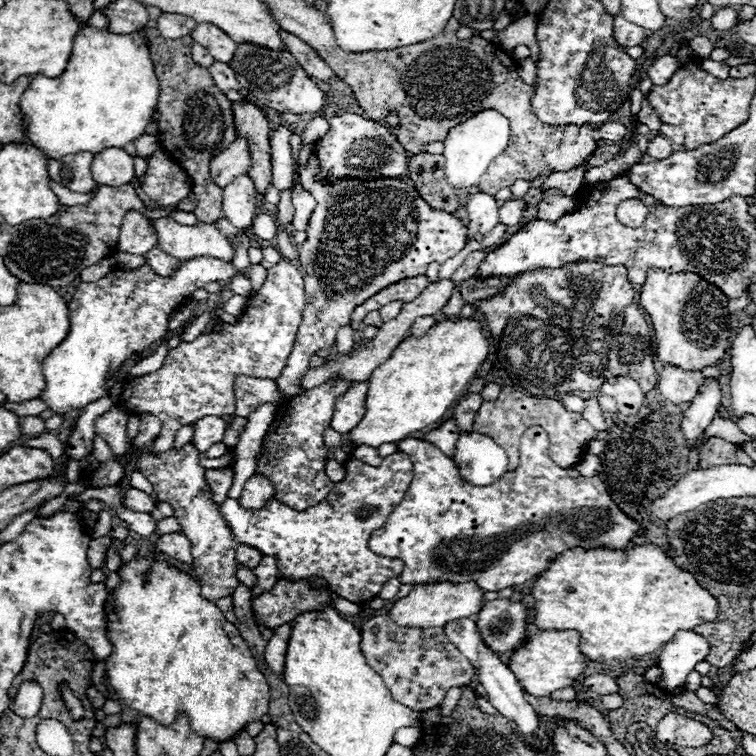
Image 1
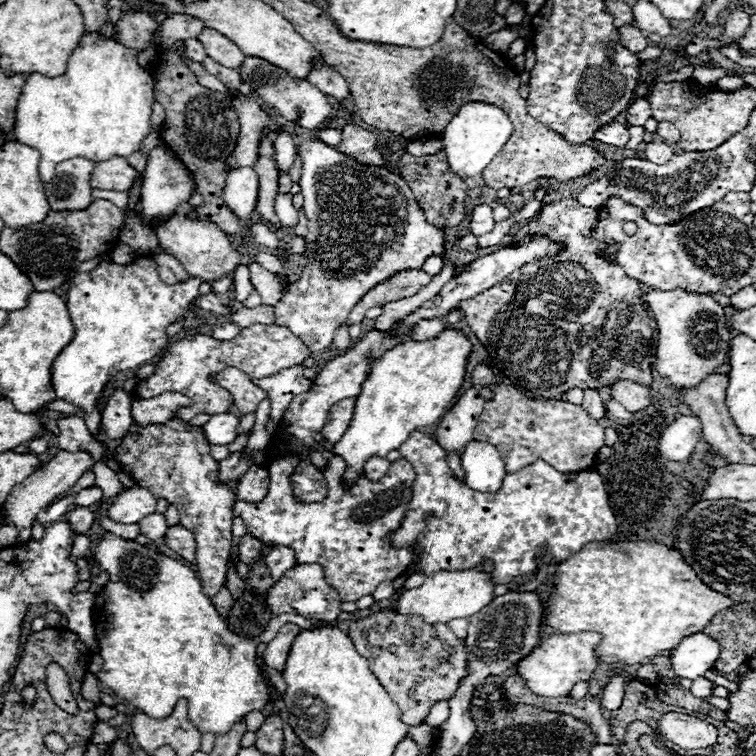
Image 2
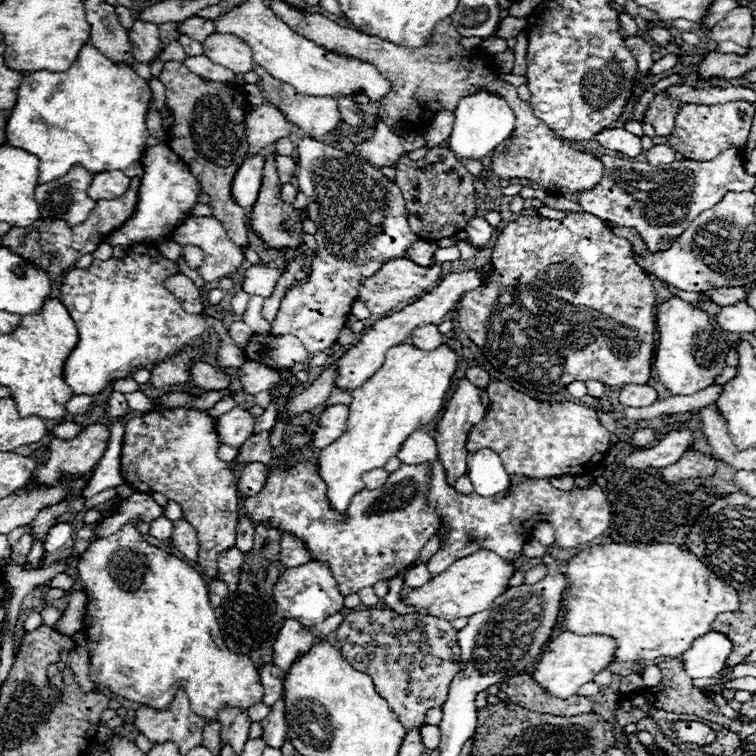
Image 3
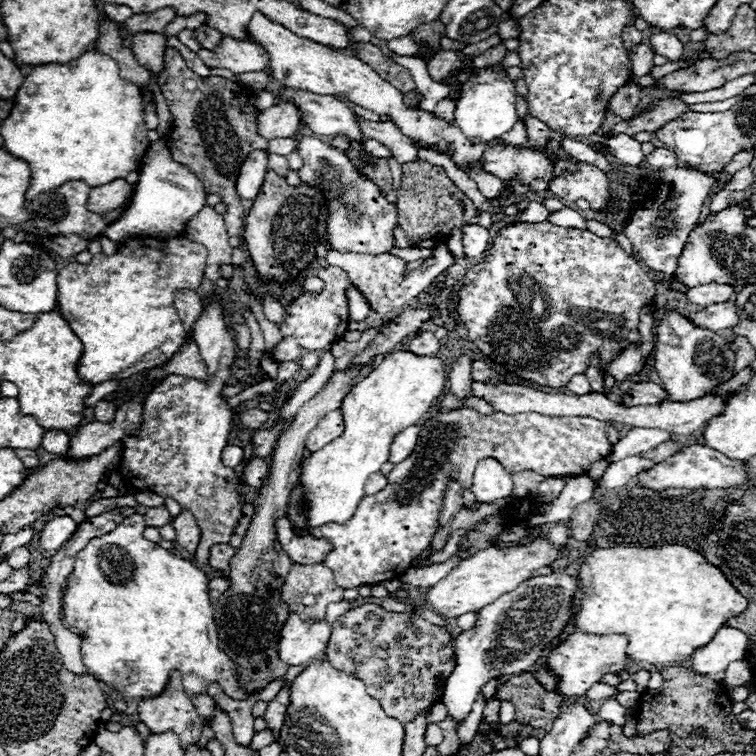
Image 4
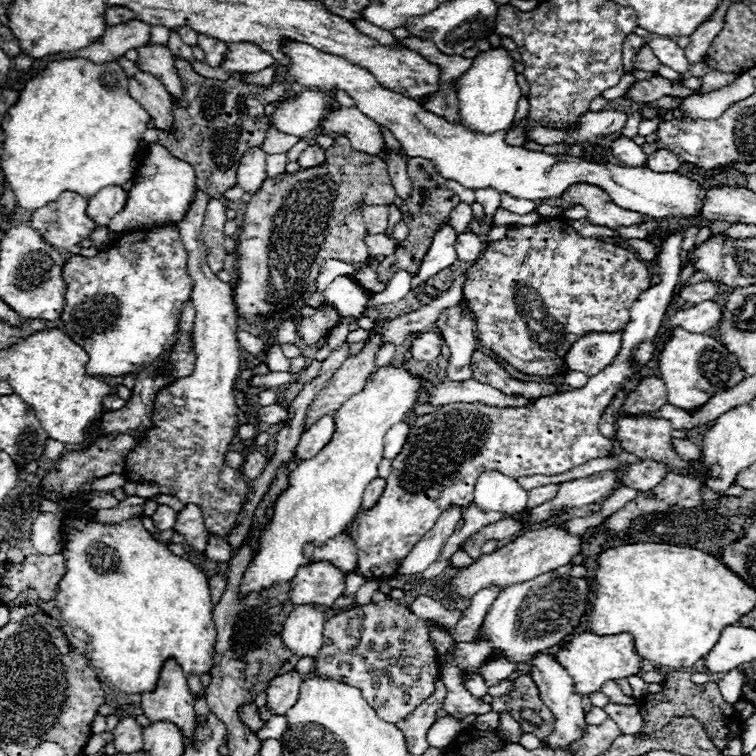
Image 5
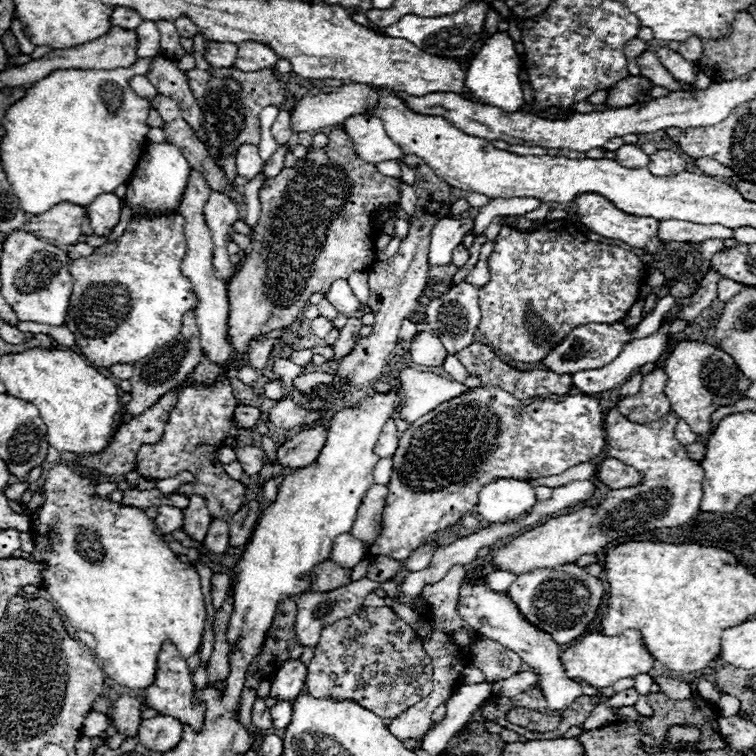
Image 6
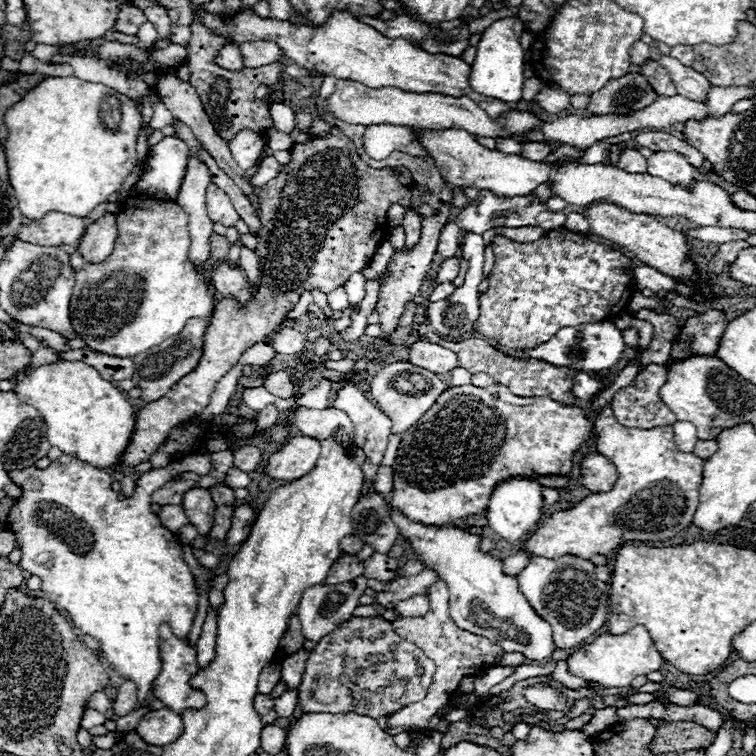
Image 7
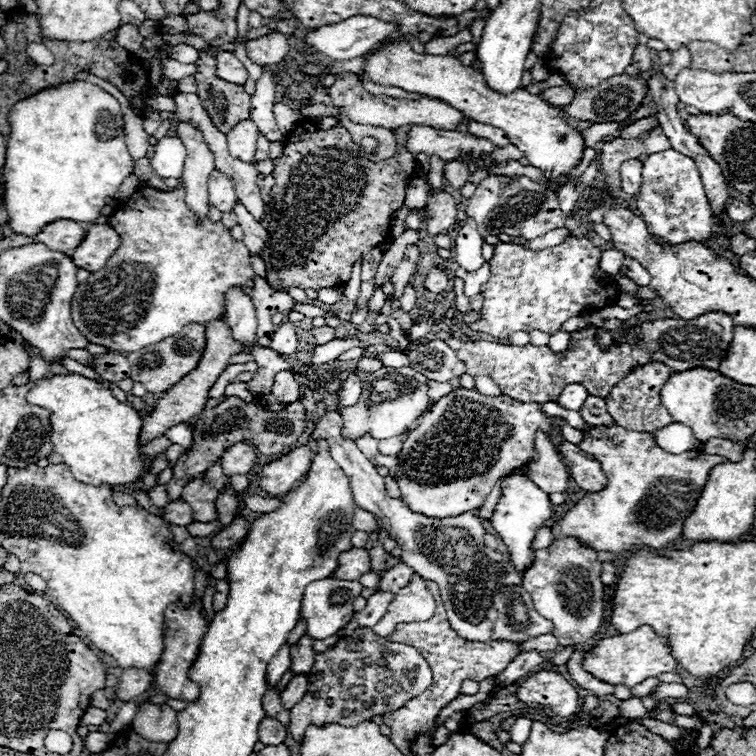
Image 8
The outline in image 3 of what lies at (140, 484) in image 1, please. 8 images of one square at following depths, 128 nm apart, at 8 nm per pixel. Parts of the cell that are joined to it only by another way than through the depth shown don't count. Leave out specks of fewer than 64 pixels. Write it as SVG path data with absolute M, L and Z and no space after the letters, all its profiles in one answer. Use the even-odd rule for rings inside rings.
M134 244L126 250L124 258L94 260L88 268L74 268L64 276L64 280L60 284L60 302L70 312L72 320L76 324L78 336L80 336L78 346L72 350L74 356L68 358L64 364L64 380L76 394L98 394L104 390L104 386L109 384L112 378L116 378L115 380L127 378L140 368L148 368L152 364L158 364L158 362L174 356L178 350L182 350L186 344L190 344L196 336L200 336L208 328L215 329L221 337L221 347L217 350L219 368L239 368L245 362L243 351L234 345L222 321L200 316L200 314L198 316L186 314L182 310L180 302L174 298L174 294L166 290L164 280L174 276L176 270L178 270L176 262L160 256L160 252L154 248L154 244ZM76 298L84 298L86 310L82 310L82 306L74 304Z

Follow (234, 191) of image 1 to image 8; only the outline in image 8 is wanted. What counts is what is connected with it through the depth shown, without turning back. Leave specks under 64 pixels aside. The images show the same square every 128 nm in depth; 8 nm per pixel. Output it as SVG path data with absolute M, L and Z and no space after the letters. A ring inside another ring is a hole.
M242 120L240 124L236 124L236 128L232 128L232 132L226 134L226 144L234 158L242 162L254 162L256 138L258 138L256 124L252 120Z

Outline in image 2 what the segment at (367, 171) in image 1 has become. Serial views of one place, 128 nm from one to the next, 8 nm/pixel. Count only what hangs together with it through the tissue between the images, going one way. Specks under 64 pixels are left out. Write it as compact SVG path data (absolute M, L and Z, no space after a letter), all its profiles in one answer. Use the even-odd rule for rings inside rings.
M346 124L342 130L342 144L336 146L336 150L346 152L346 156L352 156L362 164L370 164L370 166L386 164L376 136L360 126Z

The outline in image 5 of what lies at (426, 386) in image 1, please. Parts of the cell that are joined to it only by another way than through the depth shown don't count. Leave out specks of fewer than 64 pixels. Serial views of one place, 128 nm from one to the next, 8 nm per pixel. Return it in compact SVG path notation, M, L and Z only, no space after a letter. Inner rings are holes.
M402 366L380 368L376 372L376 376L364 386L364 390L360 394L346 400L340 406L340 410L334 412L334 436L332 436L330 444L324 450L320 450L320 454L316 454L312 460L300 462L288 474L288 488L278 496L276 506L274 506L274 514L272 514L270 522L260 532L258 552L254 554L252 564L248 566L248 570L246 570L244 578L242 578L240 598L248 596L250 592L264 592L272 584L290 582L296 576L296 570L300 566L312 562L302 552L304 544L312 542L314 546L322 546L326 540L338 536L356 518L366 486L374 478L378 478L378 464L384 458L384 454L382 454L384 434L392 424L402 422L402 420L408 418L408 412L416 404L420 390L422 390L422 384L416 378L412 378Z

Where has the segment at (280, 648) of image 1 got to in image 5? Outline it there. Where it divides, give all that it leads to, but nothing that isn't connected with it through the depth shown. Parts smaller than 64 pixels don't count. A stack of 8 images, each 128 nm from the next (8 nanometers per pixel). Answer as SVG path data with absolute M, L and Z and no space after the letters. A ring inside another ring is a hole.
M316 604L294 606L292 616L284 622L284 644L292 648L300 658L316 658L322 648L322 628L324 628L324 610Z

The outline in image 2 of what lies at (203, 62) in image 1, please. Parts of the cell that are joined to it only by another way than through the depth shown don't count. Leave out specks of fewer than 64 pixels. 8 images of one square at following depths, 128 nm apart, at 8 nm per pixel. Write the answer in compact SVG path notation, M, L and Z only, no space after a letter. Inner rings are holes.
M188 38L186 40L186 56L194 62L202 62L206 58L206 52L204 52L204 46L200 46L198 40L192 40Z

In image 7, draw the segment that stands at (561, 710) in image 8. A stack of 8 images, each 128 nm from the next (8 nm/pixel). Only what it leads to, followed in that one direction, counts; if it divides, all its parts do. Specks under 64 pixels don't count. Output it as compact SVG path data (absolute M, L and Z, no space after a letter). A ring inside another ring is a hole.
M534 684L534 686L528 686L524 690L524 698L542 708L542 710L554 710L554 712L560 712L566 708L566 696L562 696L556 688L548 686L548 684Z

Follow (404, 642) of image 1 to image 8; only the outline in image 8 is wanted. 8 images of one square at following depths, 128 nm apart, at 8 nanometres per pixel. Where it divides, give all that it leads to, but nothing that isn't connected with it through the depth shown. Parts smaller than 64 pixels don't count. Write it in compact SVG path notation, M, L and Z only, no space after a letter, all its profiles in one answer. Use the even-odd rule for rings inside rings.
M360 628L360 632L356 632L356 636L352 636L352 638L348 636L348 640L338 640L326 652L316 654L310 676L312 676L312 680L310 680L306 696L296 704L296 708L290 710L288 730L296 742L304 740L304 732L310 724L326 726L326 724L336 722L342 726L354 726L364 720L370 720L376 714L396 710L404 702L408 702L412 696L416 696L424 688L428 688L432 682L432 672L416 648L412 648L408 644L396 644L396 642L378 638L372 634L372 628Z

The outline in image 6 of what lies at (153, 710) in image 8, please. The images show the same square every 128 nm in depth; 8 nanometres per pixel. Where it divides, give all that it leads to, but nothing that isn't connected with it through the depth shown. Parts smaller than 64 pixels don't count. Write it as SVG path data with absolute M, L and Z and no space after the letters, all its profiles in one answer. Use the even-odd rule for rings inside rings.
M154 716L148 720L142 720L138 728L140 742L156 752L168 752L172 750L182 736L182 722L172 716Z

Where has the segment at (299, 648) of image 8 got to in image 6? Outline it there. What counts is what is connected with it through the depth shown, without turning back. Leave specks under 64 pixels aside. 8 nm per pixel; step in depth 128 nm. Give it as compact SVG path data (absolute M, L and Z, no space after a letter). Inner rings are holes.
M300 658L288 660L280 668L280 672L274 674L270 696L278 698L278 700L294 700L300 694L300 690L304 688L304 680L306 680L304 662Z

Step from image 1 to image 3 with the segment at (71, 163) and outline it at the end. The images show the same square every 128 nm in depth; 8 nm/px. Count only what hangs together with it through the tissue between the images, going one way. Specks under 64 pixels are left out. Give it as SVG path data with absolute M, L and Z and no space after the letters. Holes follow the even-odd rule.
M76 166L68 176L36 186L34 198L40 208L42 220L64 220L68 226L84 222L94 210L96 202L88 198L92 174Z

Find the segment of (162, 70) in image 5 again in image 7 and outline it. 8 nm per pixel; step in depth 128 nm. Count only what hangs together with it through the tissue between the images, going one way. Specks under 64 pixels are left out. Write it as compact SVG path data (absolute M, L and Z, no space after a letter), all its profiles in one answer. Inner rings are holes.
M166 72L166 74L160 74L156 92L158 92L158 96L162 98L162 102L166 104L166 108L172 112L172 116L178 118L178 120L182 120L184 124L188 124L188 128L190 128L190 130L196 134L196 138L202 142L204 150L216 160L218 168L244 192L244 196L254 198L256 188L252 186L252 182L250 182L250 178L246 176L246 172L234 162L234 158L232 158L232 154L230 154L230 150L228 150L228 142L224 142L224 140L216 134L216 130L214 130L208 114L206 114L204 108L202 108L202 102L200 102L200 98L198 98L196 90L194 90L188 82L182 82L182 80L176 76L176 72Z

